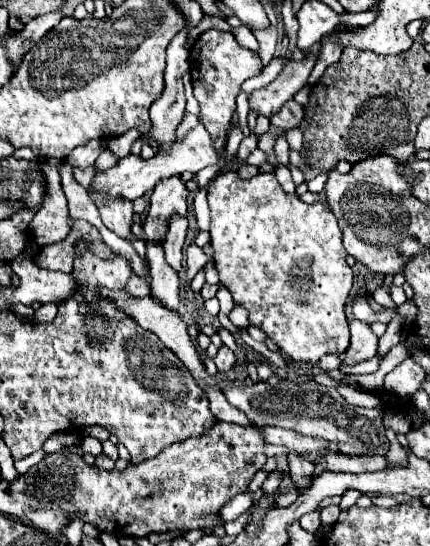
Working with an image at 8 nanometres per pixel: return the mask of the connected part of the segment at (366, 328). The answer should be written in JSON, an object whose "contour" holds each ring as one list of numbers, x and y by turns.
{"contour":[[351,321,349,327,351,327,351,345,341,355,343,363,345,365,355,365,359,361,367,361,367,359,375,357,379,337,373,333,371,325,367,325,363,321]]}

